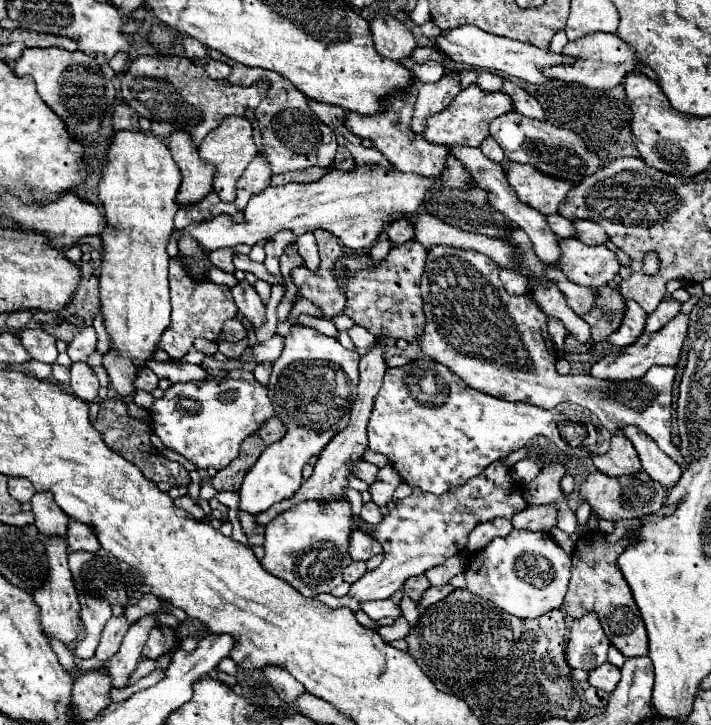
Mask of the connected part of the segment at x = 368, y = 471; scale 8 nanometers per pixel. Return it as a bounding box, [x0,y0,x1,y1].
[354,461,380,485]

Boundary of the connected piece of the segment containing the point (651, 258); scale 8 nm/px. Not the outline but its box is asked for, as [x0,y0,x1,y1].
[642,253,660,275]

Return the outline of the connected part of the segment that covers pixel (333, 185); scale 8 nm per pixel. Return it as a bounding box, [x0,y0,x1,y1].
[178,165,434,253]

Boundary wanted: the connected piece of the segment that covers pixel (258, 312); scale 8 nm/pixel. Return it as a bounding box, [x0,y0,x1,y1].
[232,279,266,327]

